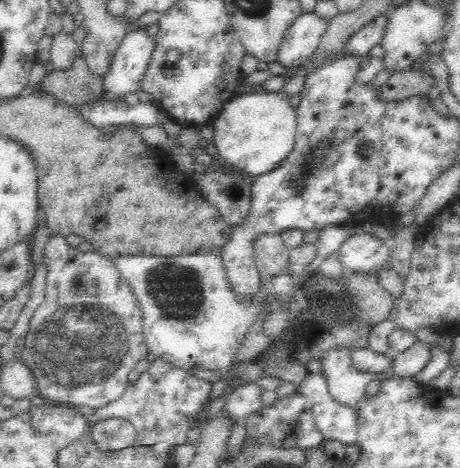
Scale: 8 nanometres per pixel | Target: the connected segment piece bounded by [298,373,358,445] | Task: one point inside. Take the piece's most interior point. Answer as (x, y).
(336, 421)

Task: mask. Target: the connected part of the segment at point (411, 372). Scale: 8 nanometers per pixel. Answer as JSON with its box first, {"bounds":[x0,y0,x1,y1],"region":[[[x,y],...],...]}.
{"bounds":[389,340,430,377],"region":[[[420,340],[409,346],[402,352],[391,354],[389,371],[396,377],[415,377],[428,364],[430,359],[430,347]]]}

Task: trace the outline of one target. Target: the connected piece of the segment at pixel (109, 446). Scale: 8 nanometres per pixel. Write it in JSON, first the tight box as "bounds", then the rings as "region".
{"bounds":[95,418,136,450],"region":[[[105,418],[95,425],[95,442],[104,450],[120,450],[136,444],[136,427],[125,418]]]}

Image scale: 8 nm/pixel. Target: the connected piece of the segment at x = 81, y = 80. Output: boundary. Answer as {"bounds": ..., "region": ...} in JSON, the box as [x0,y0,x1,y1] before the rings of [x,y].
{"bounds":[36,56,103,106],"region":[[[80,56],[66,70],[47,67],[36,90],[54,95],[63,104],[74,106],[91,101],[96,93],[102,93],[102,87],[103,76],[92,73]]]}

